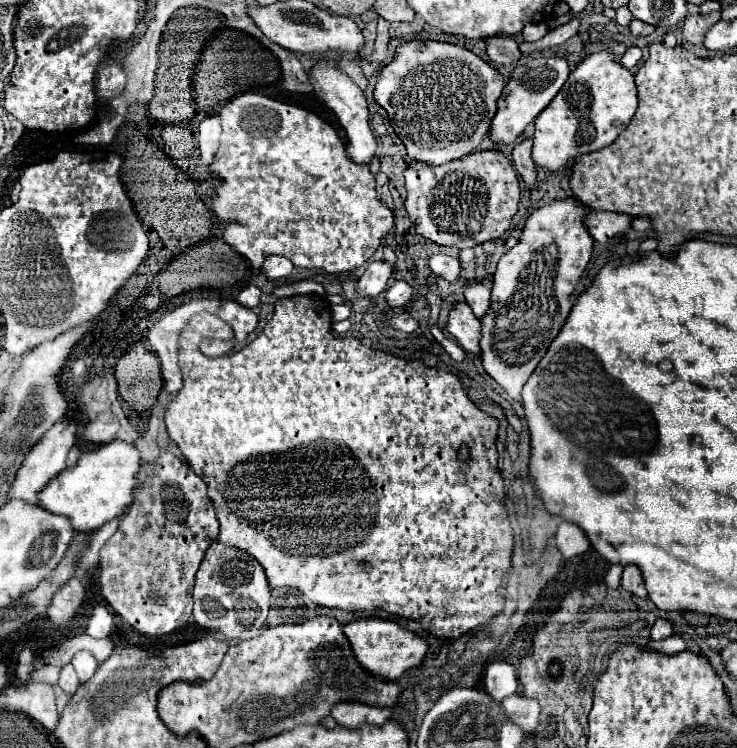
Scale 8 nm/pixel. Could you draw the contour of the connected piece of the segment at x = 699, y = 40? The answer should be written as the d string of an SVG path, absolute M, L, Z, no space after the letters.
M709 12L709 14L689 14L683 22L683 38L691 44L703 44L703 36L707 28L715 22L719 22L721 12Z

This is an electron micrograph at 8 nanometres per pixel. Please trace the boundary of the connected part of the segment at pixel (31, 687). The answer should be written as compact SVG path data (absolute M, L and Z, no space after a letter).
M29 682L29 684L9 686L3 692L3 710L23 712L25 716L37 720L47 730L55 730L59 720L53 686L47 682Z

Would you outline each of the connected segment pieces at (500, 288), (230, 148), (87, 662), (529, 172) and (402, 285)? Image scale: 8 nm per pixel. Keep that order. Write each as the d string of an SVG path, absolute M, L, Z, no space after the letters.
M555 200L545 204L543 208L535 210L521 234L521 240L515 248L501 256L497 264L497 272L493 274L493 288L491 288L491 308L481 320L481 350L483 350L483 368L485 372L513 398L521 400L521 388L527 378L533 374L539 360L545 356L549 344L561 332L573 304L571 294L591 258L593 238L589 236L587 228L583 226L585 208L575 200Z
M255 92L240 94L235 100L223 104L223 108L219 112L219 118L221 118L223 134L221 134L219 152L213 158L213 174L217 174L223 182L219 186L219 200L215 200L215 216L219 216L219 220L221 220L223 240L227 244L231 244L239 254L243 254L245 258L249 258L249 262L251 262L253 268L261 268L263 260L267 256L279 254L279 256L289 258L295 266L301 266L301 268L323 268L325 272L331 272L331 274L345 274L345 272L357 270L359 266L363 266L373 256L373 252L381 244L381 238L393 226L393 212L379 202L377 192L375 192L375 178L369 172L369 166L367 164L355 164L347 156L347 150L345 150L341 138L337 136L337 132L327 122L323 122L319 116L315 116L309 110L303 110L299 106L285 104L285 102L267 98L267 96Z
M85 650L83 652L75 652L73 658L71 658L71 664L73 664L73 668L75 668L81 684L89 682L93 678L97 666L99 666L97 660L93 658L93 654L91 652L85 652Z
M527 138L527 140L521 140L513 150L515 170L519 172L527 188L533 188L533 184L537 182L537 168L535 168L535 162L531 160L531 146L533 146L533 140Z
M395 282L389 290L387 290L387 294L385 294L385 300L387 300L387 304L391 306L391 308L397 308L397 306L405 306L409 300L411 300L411 294L413 294L413 290L411 290L411 286L407 284L407 282Z

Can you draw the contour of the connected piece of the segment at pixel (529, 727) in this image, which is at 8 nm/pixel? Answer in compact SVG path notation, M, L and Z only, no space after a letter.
M511 694L503 698L503 706L505 706L505 716L509 716L517 726L521 726L527 732L537 730L541 708L535 700L521 694Z

